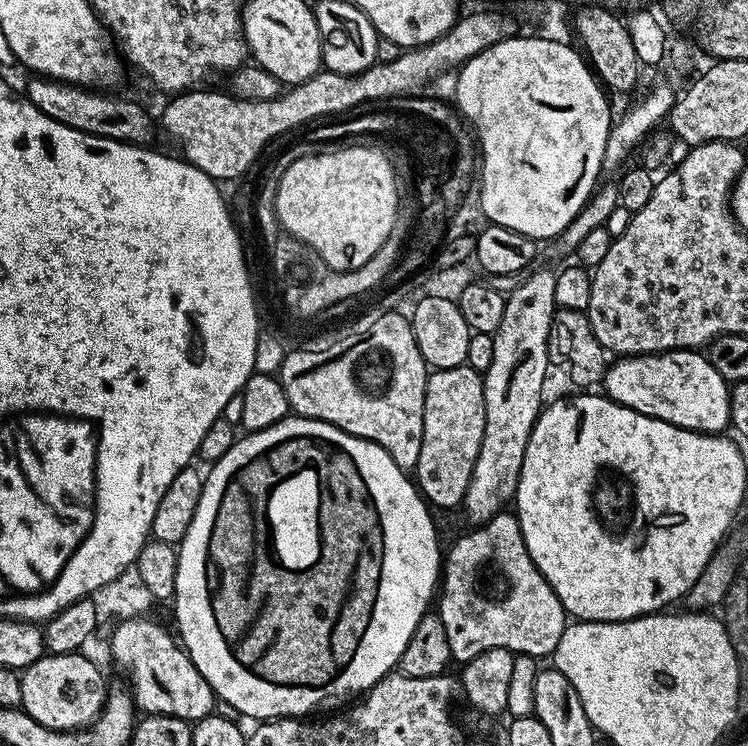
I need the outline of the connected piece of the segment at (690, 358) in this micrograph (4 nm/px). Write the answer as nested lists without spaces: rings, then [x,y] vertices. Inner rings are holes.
[[[677,350],[675,352],[657,352],[646,356],[620,356],[616,361],[609,363],[608,370],[602,381],[603,391],[609,400],[626,406],[638,414],[652,416],[667,424],[685,428],[691,432],[705,434],[720,434],[729,427],[732,419],[732,394],[729,381],[714,370],[708,361],[707,355],[696,350]]]

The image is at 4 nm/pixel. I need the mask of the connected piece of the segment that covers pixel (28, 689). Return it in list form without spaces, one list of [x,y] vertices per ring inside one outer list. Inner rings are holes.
[[[45,654],[38,662],[34,662],[29,668],[19,673],[21,684],[21,705],[25,712],[30,714],[43,728],[57,730],[80,730],[91,725],[92,721],[100,715],[106,699],[106,687],[104,688],[104,676],[96,669],[92,660],[87,660],[84,654],[62,654],[53,656]]]

